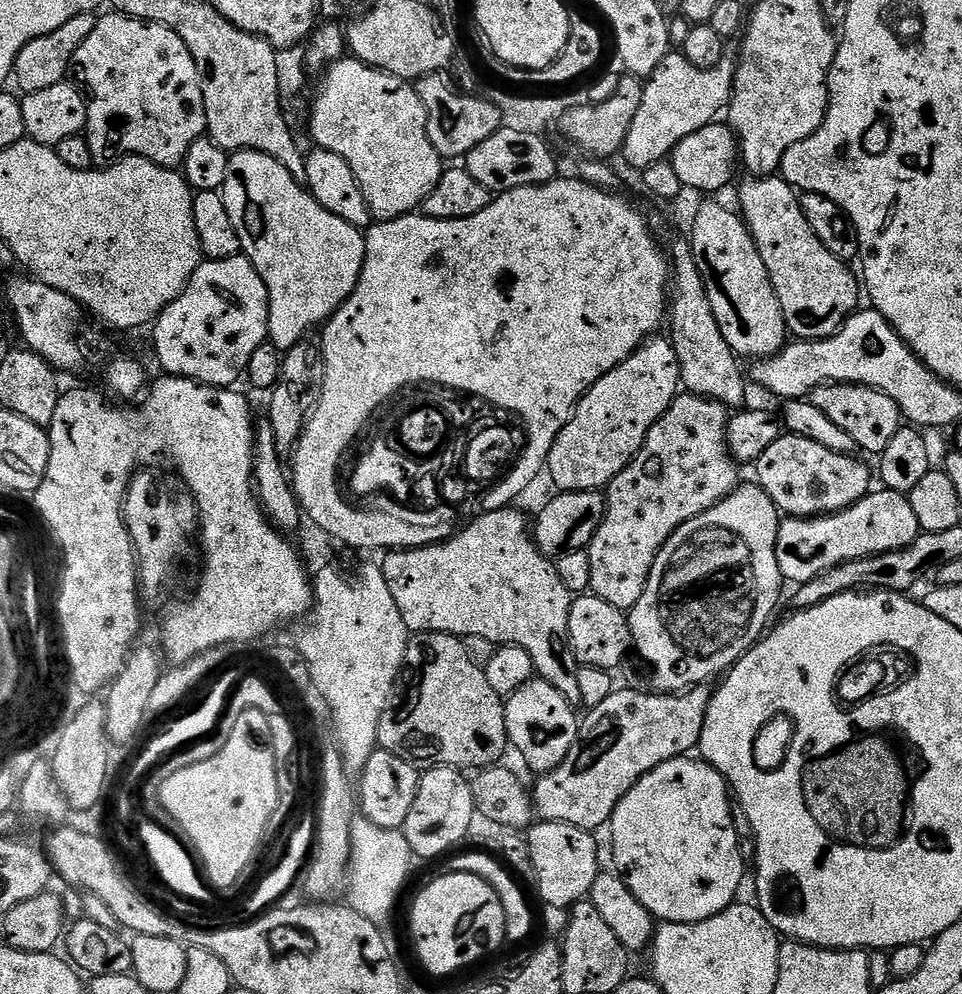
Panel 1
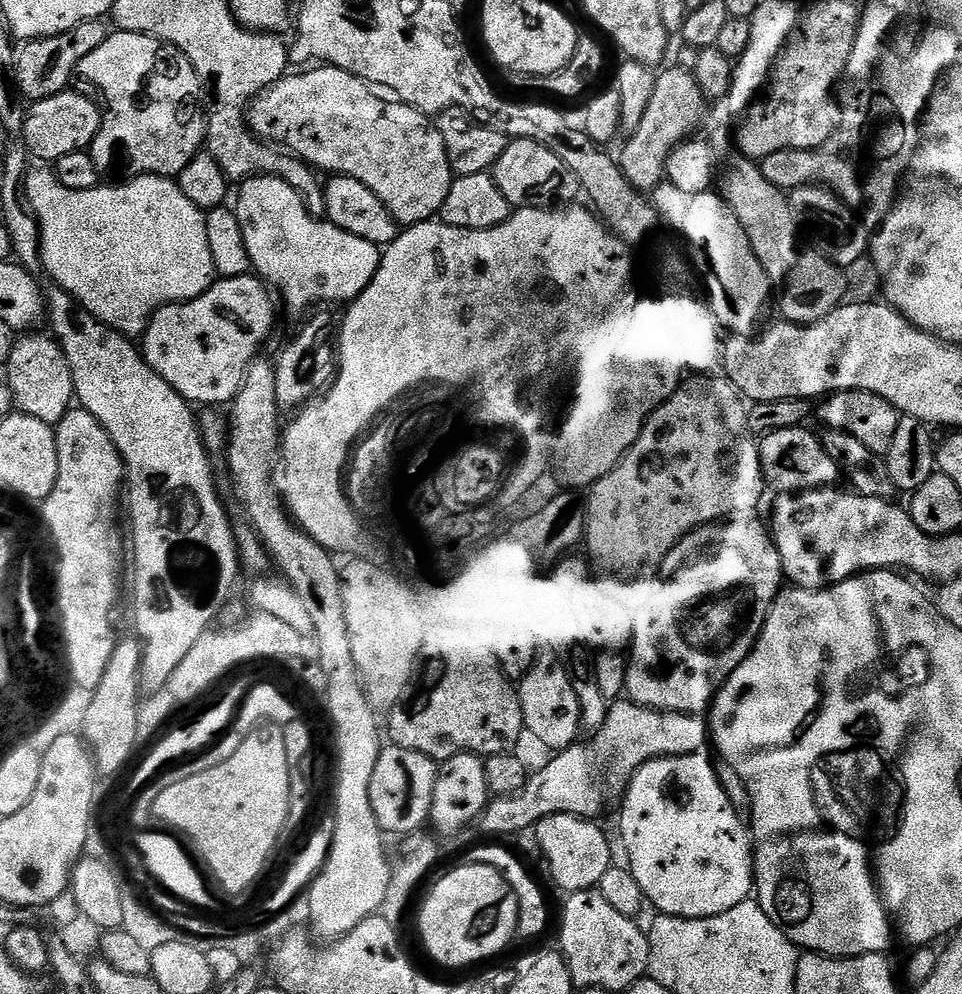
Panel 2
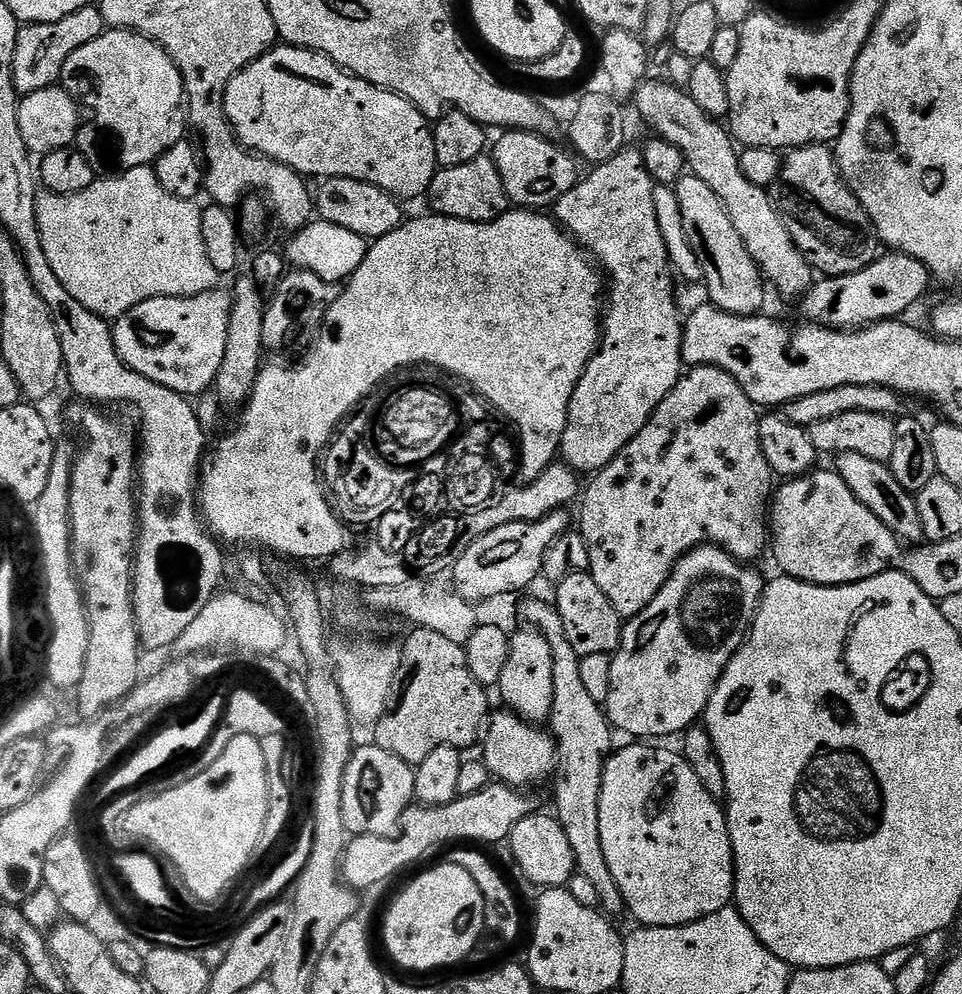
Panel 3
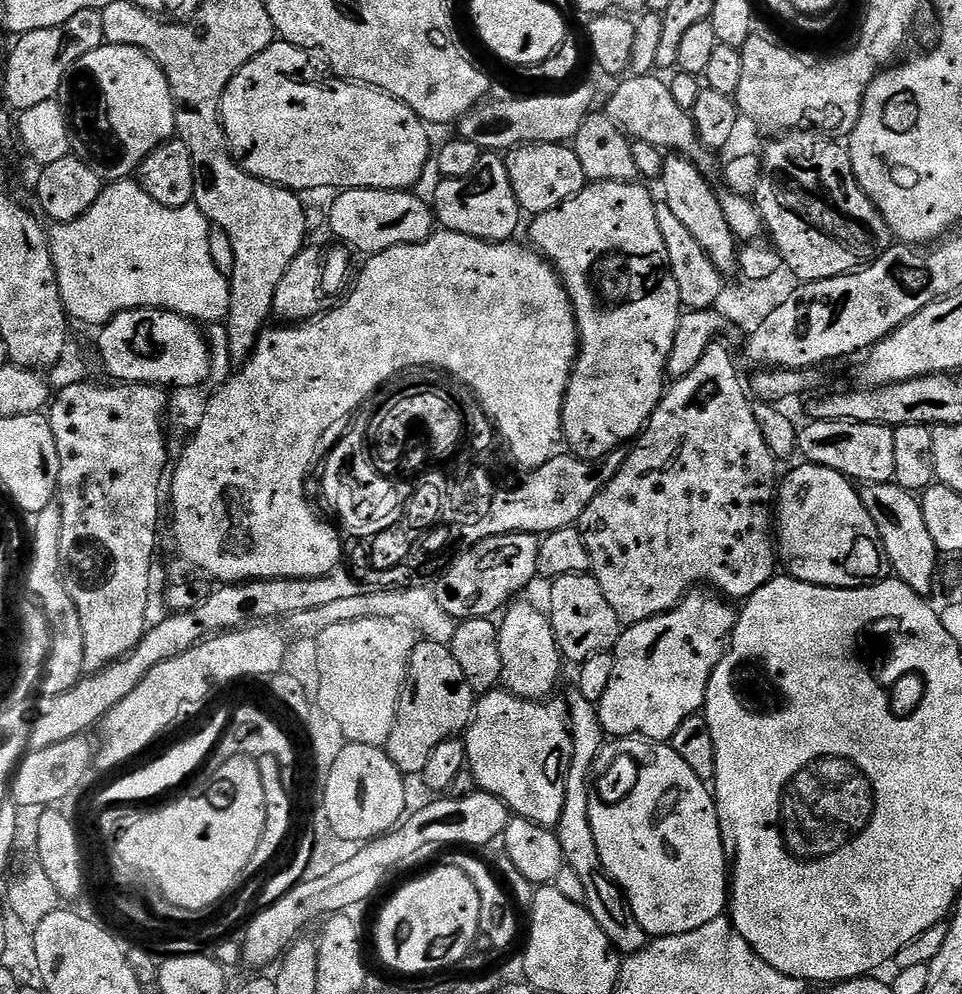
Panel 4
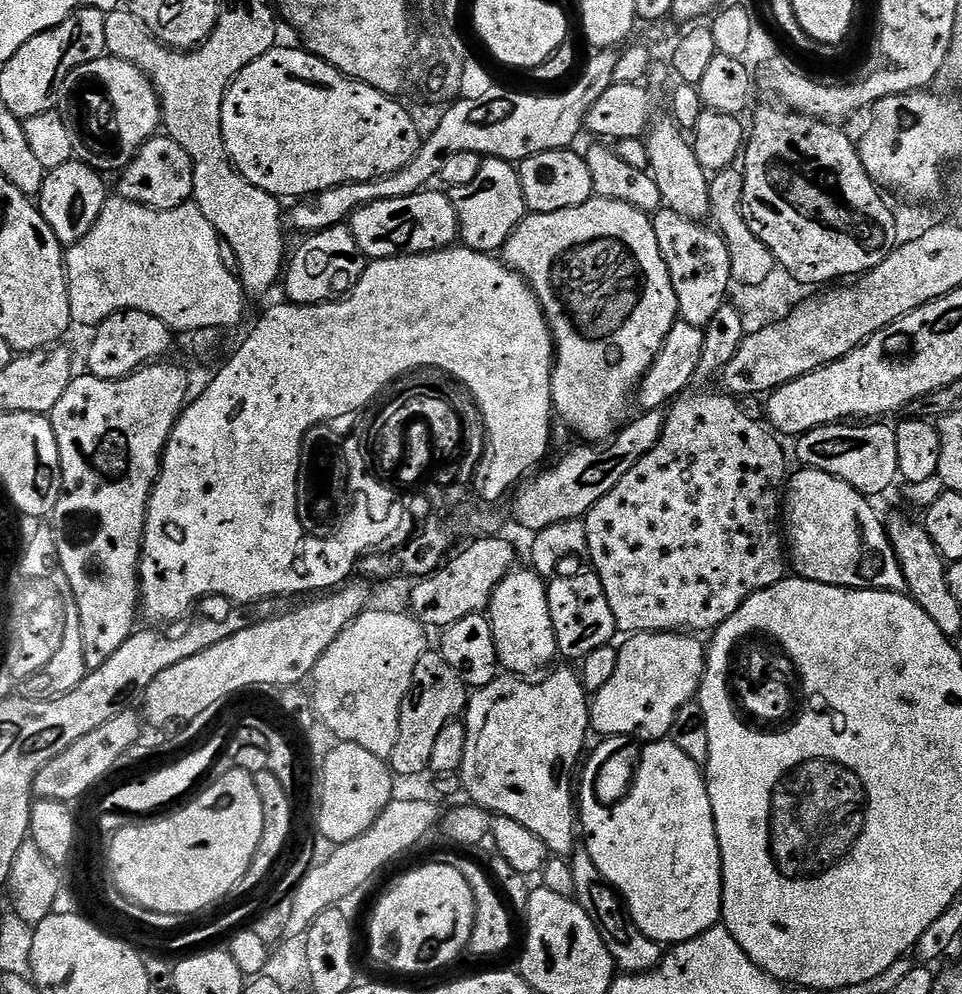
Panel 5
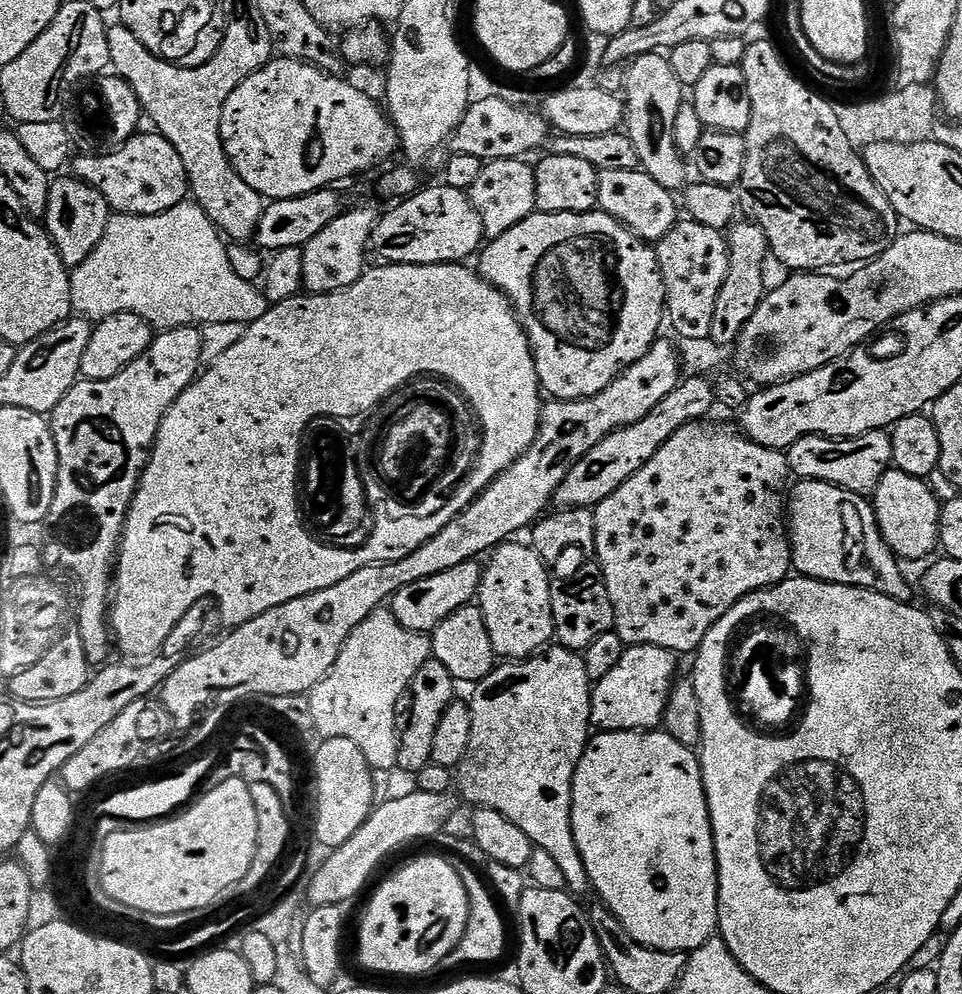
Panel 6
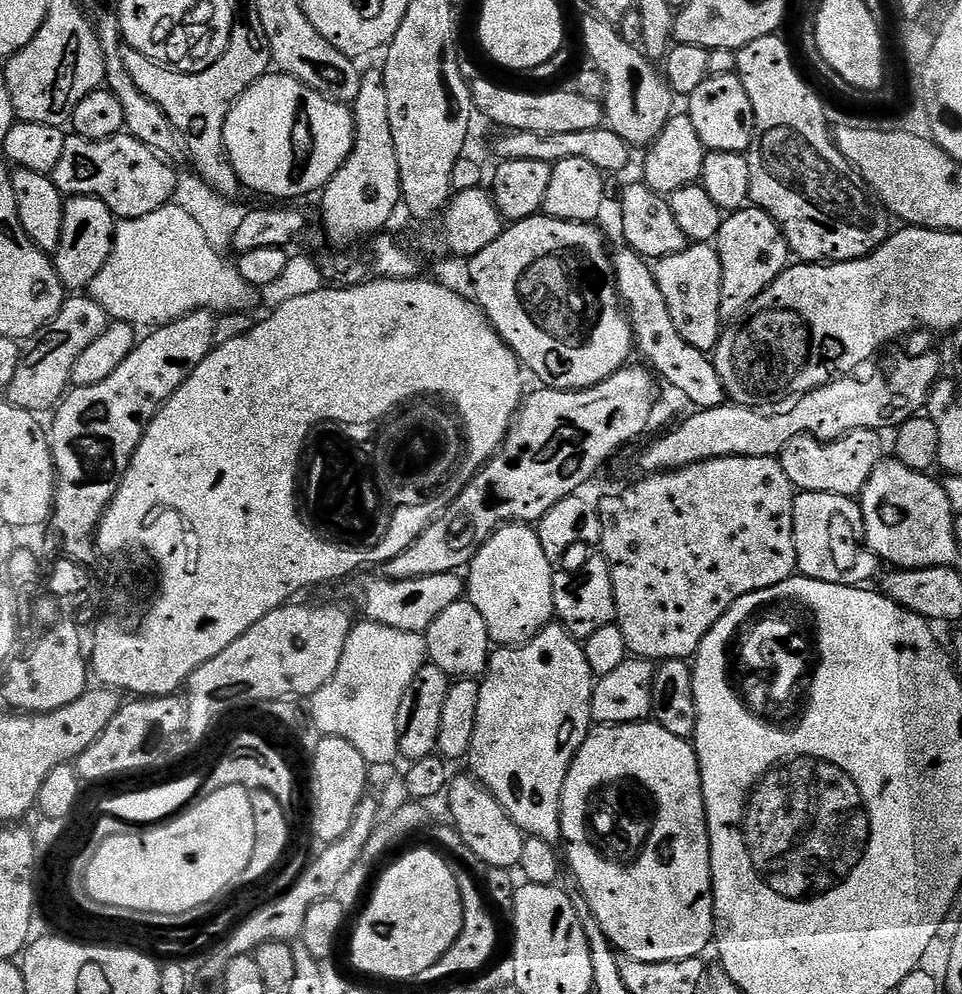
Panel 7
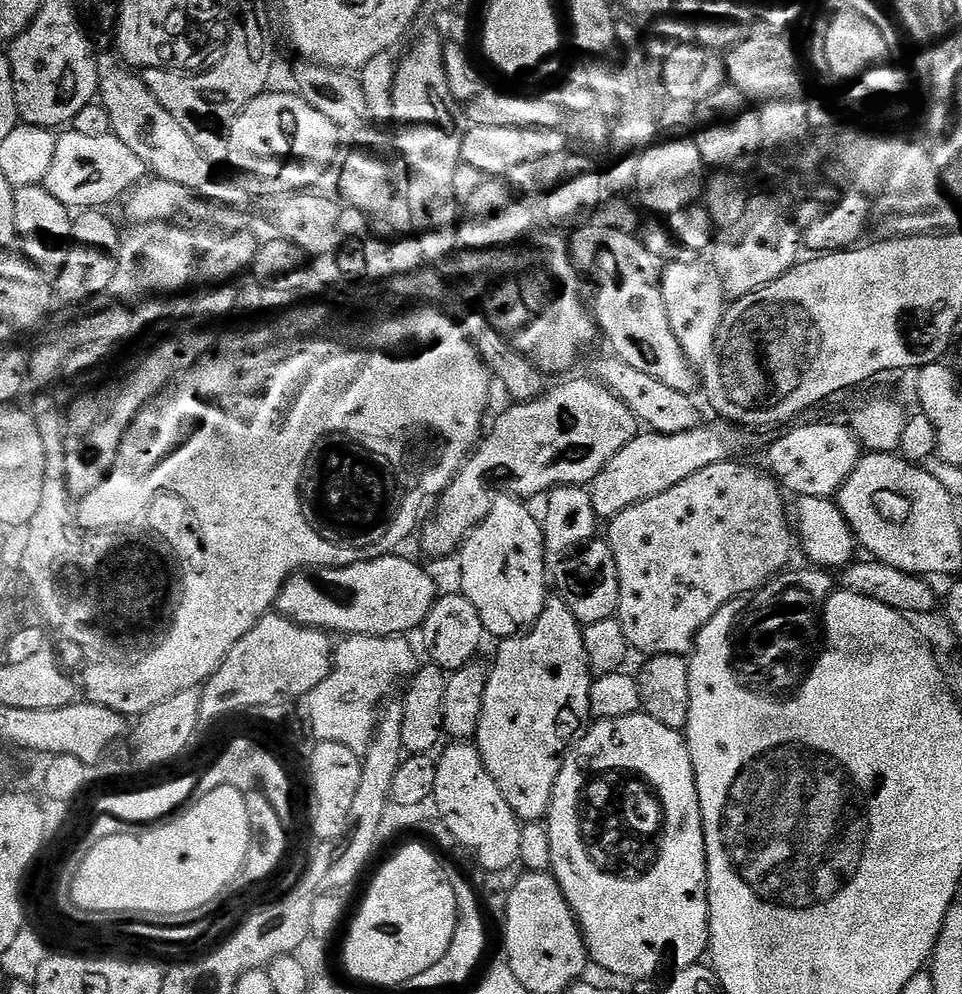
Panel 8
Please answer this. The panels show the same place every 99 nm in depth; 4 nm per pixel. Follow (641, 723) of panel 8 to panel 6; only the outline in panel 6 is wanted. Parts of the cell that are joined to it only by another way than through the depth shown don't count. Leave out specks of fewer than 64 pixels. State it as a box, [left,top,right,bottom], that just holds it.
[572,730,718,954]

